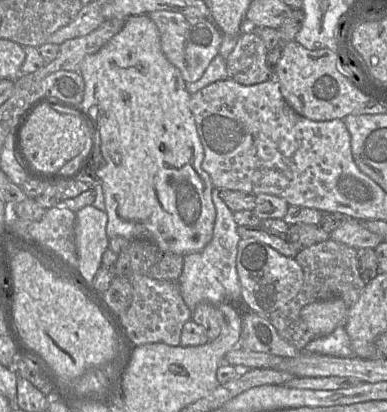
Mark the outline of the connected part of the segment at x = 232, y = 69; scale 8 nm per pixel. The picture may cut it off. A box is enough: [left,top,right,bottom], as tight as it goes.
[226,27,273,85]

